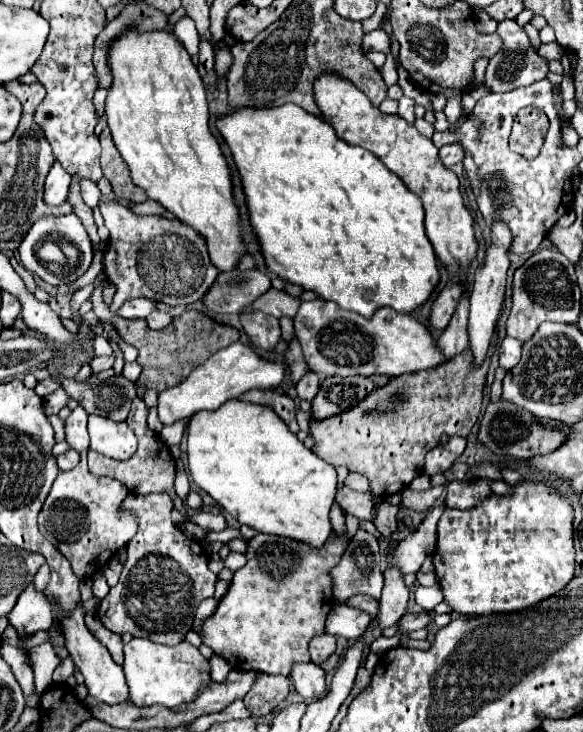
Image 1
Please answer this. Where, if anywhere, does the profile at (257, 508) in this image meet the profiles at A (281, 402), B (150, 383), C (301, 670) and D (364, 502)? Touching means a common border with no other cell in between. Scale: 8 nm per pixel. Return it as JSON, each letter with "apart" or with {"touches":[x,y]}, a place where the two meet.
{"A":{"touches":[271,410]},"B":"apart","C":"apart","D":{"touches":[334,494]}}

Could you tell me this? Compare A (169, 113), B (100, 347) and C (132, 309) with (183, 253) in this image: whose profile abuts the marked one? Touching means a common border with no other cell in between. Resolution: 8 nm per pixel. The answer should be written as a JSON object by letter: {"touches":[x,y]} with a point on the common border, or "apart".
{"A":{"touches":[204,239]},"B":"apart","C":{"touches":[136,298]}}

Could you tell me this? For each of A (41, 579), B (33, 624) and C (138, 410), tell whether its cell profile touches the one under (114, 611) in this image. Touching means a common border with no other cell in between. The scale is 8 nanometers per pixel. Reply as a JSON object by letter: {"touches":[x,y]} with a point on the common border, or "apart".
{"A":"apart","B":"apart","C":{"touches":[156,492]}}

